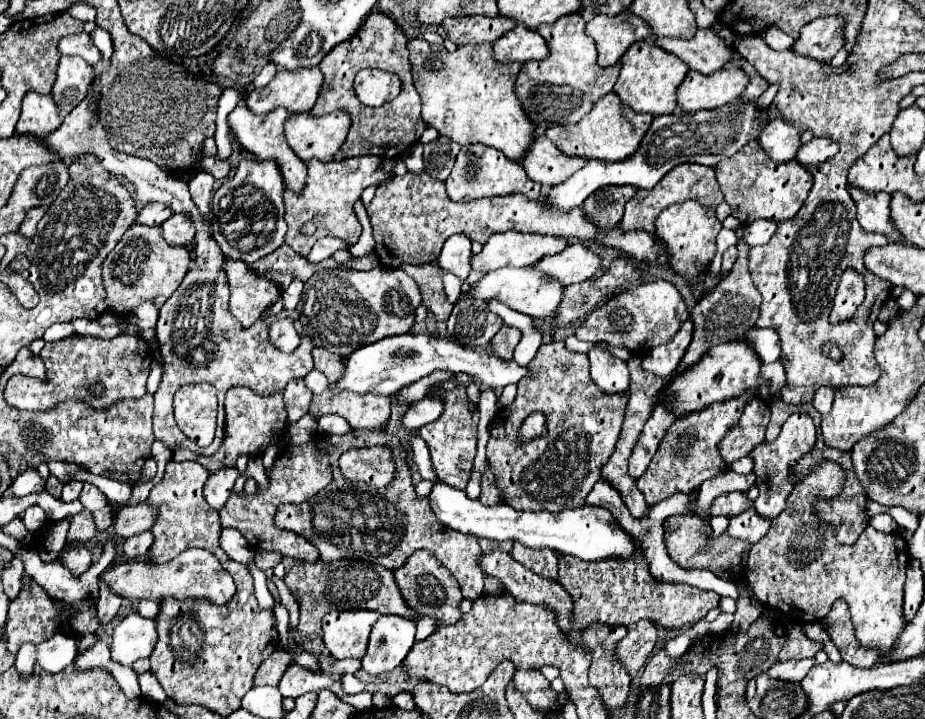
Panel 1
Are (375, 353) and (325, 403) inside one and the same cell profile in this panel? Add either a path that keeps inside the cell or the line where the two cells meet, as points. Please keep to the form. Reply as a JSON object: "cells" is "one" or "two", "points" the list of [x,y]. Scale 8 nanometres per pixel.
{"cells":"two","points":[[331,385],[331,391],[333,392],[333,395],[338,395],[347,391],[356,394],[372,393],[390,397]]}

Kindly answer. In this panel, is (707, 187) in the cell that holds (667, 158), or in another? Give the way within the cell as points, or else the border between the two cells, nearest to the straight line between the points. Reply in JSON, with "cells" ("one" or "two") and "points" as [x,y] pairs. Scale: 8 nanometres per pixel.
{"cells":"two","points":[[637,189],[653,188],[667,173],[670,173],[670,170],[679,165],[694,163],[715,167]]}

